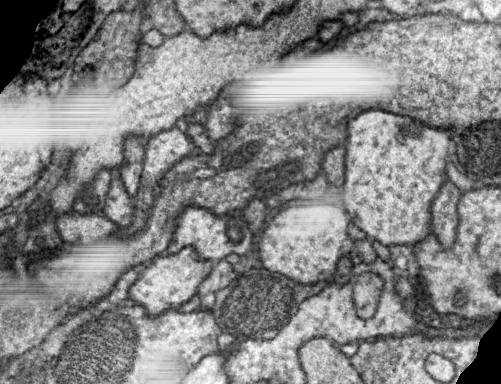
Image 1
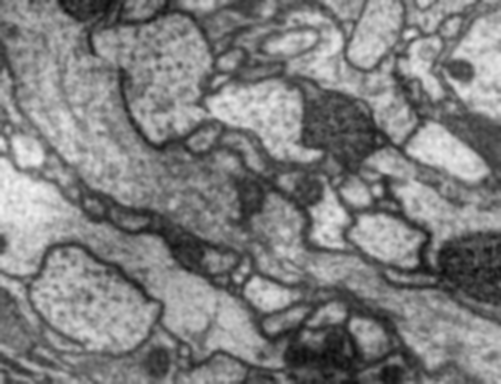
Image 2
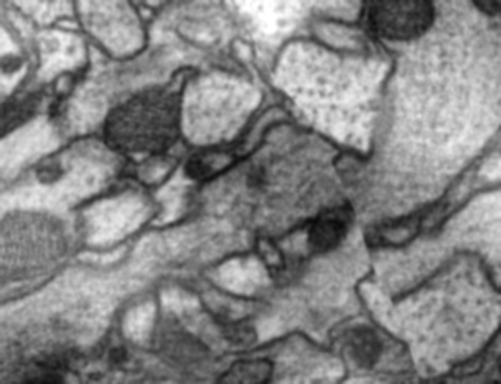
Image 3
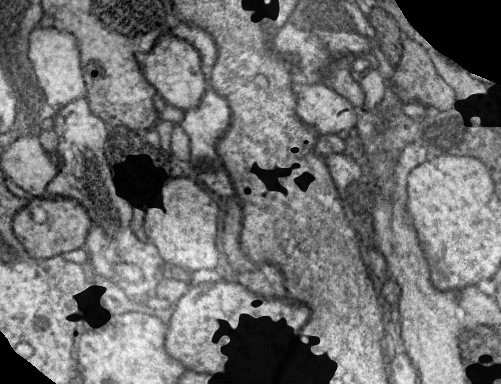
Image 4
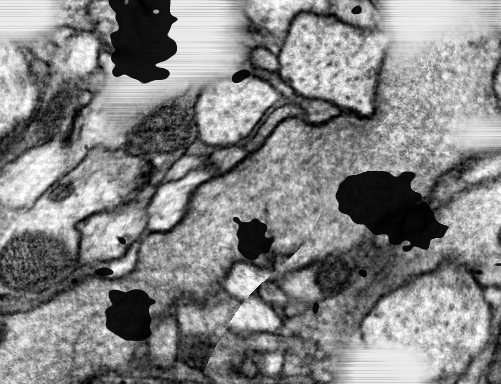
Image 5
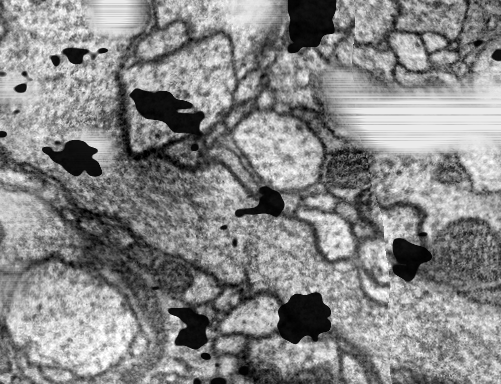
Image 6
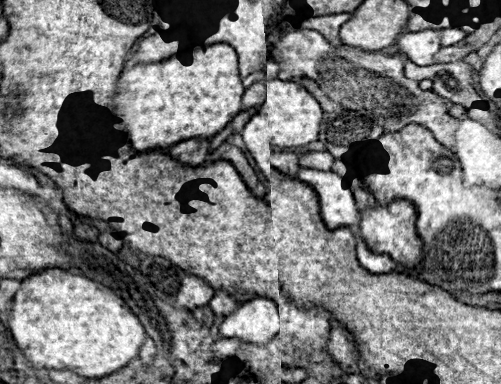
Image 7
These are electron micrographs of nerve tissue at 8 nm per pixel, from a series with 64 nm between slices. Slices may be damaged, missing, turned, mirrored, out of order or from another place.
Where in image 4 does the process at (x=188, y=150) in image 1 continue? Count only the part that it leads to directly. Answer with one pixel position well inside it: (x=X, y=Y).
(x=326, y=110)

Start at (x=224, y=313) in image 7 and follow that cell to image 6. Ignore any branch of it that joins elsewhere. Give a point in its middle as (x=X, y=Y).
(x=231, y=298)

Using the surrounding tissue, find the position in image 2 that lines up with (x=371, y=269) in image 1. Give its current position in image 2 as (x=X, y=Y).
(x=254, y=44)

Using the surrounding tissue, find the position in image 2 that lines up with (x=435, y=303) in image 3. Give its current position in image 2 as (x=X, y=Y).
(x=98, y=289)

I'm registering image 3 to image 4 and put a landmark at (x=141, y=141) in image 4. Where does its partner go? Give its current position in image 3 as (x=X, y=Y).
(x=134, y=146)

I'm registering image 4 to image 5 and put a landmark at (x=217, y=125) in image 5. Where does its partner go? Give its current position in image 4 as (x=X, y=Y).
(x=180, y=196)

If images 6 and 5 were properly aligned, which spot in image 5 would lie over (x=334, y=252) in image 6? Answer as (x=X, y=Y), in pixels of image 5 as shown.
(x=162, y=223)

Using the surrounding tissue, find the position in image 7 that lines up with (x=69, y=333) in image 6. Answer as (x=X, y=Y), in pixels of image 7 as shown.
(x=73, y=334)

